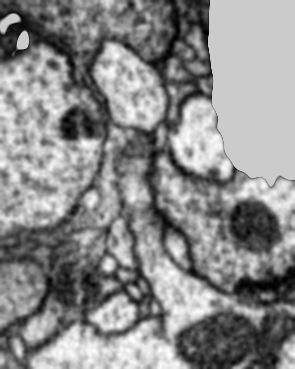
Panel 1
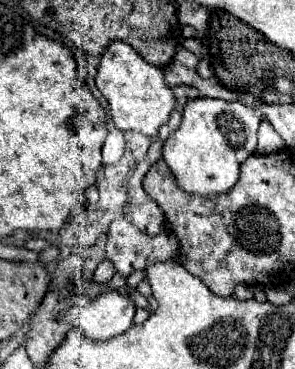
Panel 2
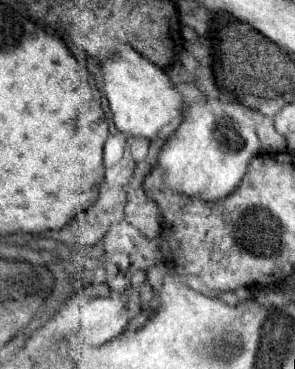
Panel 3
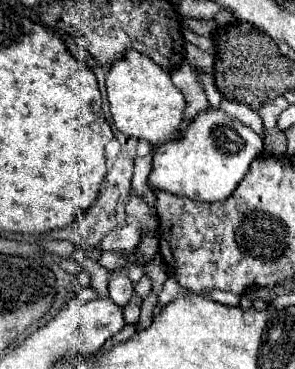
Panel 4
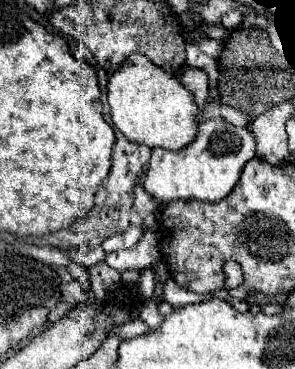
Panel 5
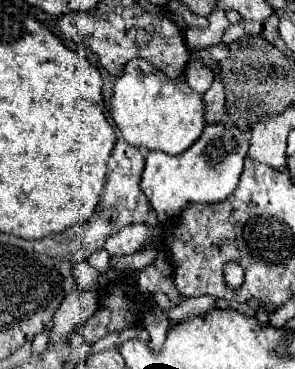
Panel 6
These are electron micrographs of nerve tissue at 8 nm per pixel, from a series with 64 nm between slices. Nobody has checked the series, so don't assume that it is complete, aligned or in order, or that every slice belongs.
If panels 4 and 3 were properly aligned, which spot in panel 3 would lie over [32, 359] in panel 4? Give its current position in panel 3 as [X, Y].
[32, 359]

